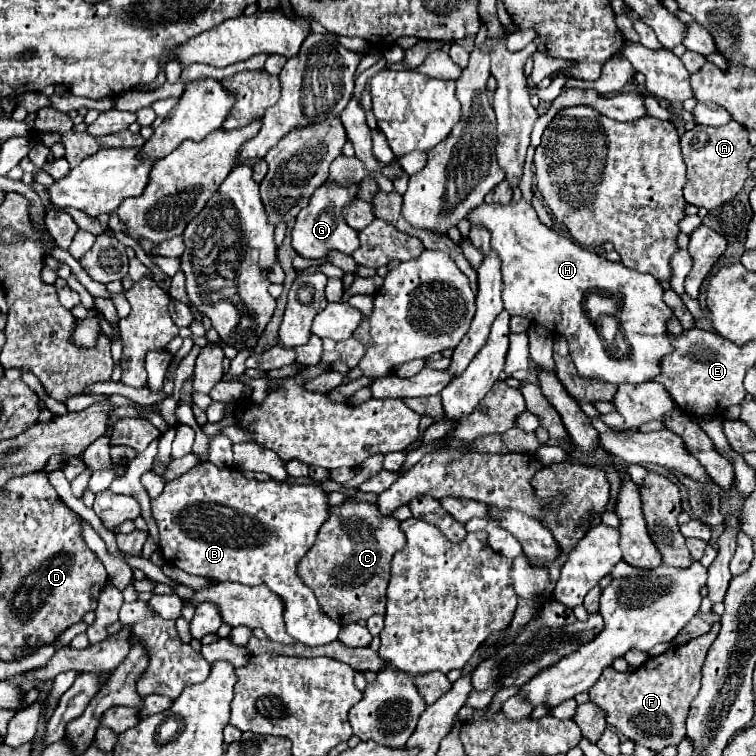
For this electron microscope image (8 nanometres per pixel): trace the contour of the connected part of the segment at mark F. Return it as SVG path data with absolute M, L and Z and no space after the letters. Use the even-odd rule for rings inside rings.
M713 625L711 633L697 637L687 645L673 647L657 657L649 657L631 673L619 673L613 667L607 667L607 671L603 671L597 683L589 689L591 703L605 711L605 719L611 727L637 745L649 747L655 753L667 745L679 745L685 735L689 705L699 691L705 655L717 633L719 627Z

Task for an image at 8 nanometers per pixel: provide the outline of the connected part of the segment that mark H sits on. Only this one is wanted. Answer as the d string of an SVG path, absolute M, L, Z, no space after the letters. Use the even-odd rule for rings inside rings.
M525 199L505 205L483 203L469 213L469 221L489 229L491 247L503 261L503 303L507 313L527 317L553 335L563 335L569 341L571 357L581 377L603 379L613 385L639 385L659 375L659 359L671 353L667 321L673 313L665 305L663 287L653 275L607 261L569 237L555 233L539 221L535 209ZM601 291L621 299L617 309L619 333L613 345L603 341L599 329L589 321L583 309L585 299Z

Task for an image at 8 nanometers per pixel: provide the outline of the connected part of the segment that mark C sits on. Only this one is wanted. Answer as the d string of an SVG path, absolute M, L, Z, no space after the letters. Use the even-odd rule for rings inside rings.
M349 497L345 503L331 507L329 519L317 533L313 547L297 565L299 577L313 589L323 613L339 625L365 621L385 611L385 591L391 559L405 547L405 537L395 517L383 517L373 503ZM345 579L367 579L345 581Z

